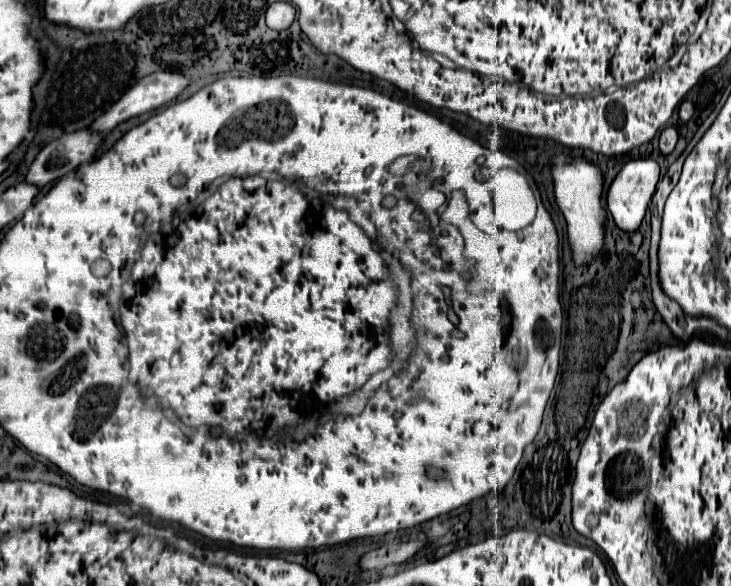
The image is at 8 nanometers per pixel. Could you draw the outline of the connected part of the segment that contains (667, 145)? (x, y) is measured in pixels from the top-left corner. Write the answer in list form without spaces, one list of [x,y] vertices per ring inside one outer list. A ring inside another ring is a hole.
[[[666,127],[666,129],[660,133],[660,153],[662,153],[662,155],[672,153],[676,141],[678,141],[678,131],[676,131],[674,127]]]

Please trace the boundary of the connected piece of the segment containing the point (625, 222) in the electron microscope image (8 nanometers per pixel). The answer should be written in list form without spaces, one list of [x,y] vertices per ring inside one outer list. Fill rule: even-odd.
[[[636,159],[636,161],[628,161],[622,171],[614,177],[612,185],[608,187],[608,195],[606,195],[606,205],[608,211],[614,217],[614,223],[618,225],[618,229],[622,231],[636,231],[646,215],[646,207],[656,191],[656,183],[660,177],[660,167],[656,161],[652,159]]]

